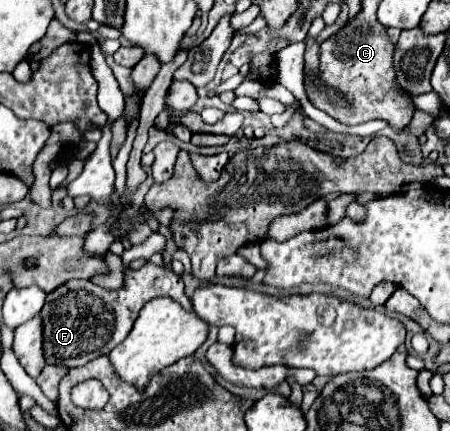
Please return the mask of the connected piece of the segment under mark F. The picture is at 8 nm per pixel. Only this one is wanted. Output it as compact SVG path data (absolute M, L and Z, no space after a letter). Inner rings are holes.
M144 264L140 270L126 272L126 284L120 290L104 290L94 286L90 280L70 280L64 286L56 288L46 296L46 304L40 312L44 324L44 356L48 364L64 364L68 368L82 366L102 354L108 354L122 342L134 320L138 318L140 308L158 296L172 296L184 308L192 310L188 296L184 294L184 282L172 270L162 266ZM108 328L108 338L102 340L98 332Z

